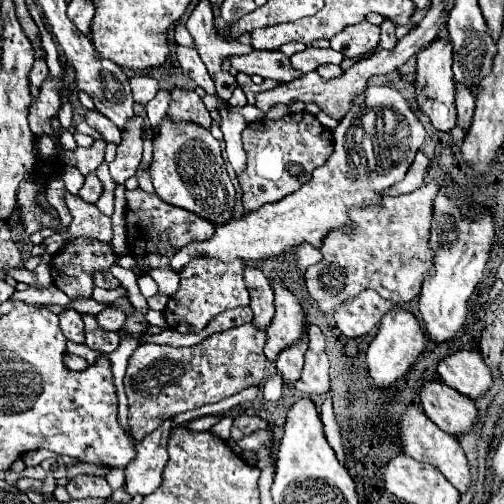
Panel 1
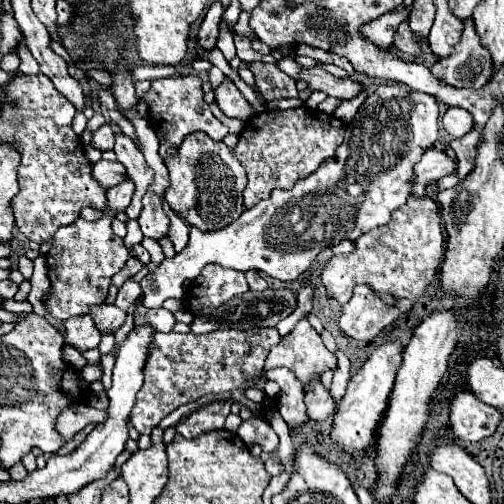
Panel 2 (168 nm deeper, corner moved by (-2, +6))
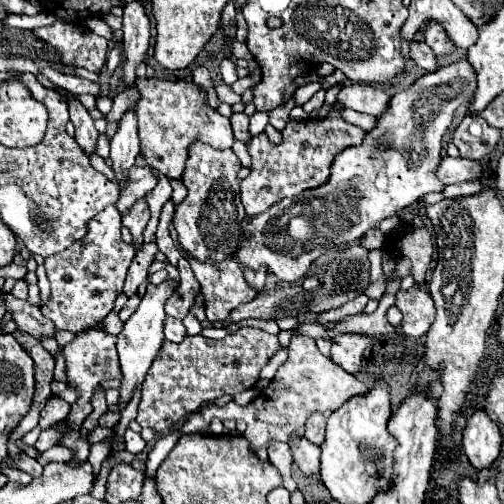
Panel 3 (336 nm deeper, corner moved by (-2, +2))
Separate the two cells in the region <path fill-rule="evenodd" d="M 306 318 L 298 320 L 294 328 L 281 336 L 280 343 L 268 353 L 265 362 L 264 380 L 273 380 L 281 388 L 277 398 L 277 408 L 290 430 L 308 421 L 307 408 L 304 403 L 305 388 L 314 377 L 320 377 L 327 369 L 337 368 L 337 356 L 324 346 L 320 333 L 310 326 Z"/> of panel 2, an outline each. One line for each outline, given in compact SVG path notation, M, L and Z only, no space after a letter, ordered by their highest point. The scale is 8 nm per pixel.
M306 318L298 320L289 334L281 336L280 343L270 350L265 362L266 370L287 367L295 374L295 377L299 378L304 389L308 387L314 377L320 377L327 369L335 370L337 368L337 356L326 349L320 333L310 325Z
M278 367L264 371L264 380L273 380L281 388L277 398L277 408L290 430L308 421L304 403L305 389L298 377L287 367Z

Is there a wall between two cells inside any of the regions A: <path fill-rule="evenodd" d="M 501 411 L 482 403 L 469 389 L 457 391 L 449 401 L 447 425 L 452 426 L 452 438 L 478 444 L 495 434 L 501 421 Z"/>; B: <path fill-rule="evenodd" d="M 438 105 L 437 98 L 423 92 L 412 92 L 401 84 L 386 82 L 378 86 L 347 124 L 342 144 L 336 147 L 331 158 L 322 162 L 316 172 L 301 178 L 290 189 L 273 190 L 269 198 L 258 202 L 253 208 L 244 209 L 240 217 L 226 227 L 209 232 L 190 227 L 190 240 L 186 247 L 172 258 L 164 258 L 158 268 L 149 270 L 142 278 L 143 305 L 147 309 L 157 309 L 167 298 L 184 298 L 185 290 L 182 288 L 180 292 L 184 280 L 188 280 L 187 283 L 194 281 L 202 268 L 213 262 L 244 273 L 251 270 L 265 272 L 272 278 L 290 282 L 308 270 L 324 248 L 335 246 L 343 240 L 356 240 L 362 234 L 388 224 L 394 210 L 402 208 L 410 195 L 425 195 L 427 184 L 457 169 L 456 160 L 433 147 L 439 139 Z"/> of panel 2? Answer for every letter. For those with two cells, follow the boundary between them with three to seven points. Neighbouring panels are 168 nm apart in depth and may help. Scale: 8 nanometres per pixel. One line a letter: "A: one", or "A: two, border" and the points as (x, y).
A: one
B: two, border (433, 147), (430, 147), (413, 165), (412, 178), (408, 182), (413, 192)

